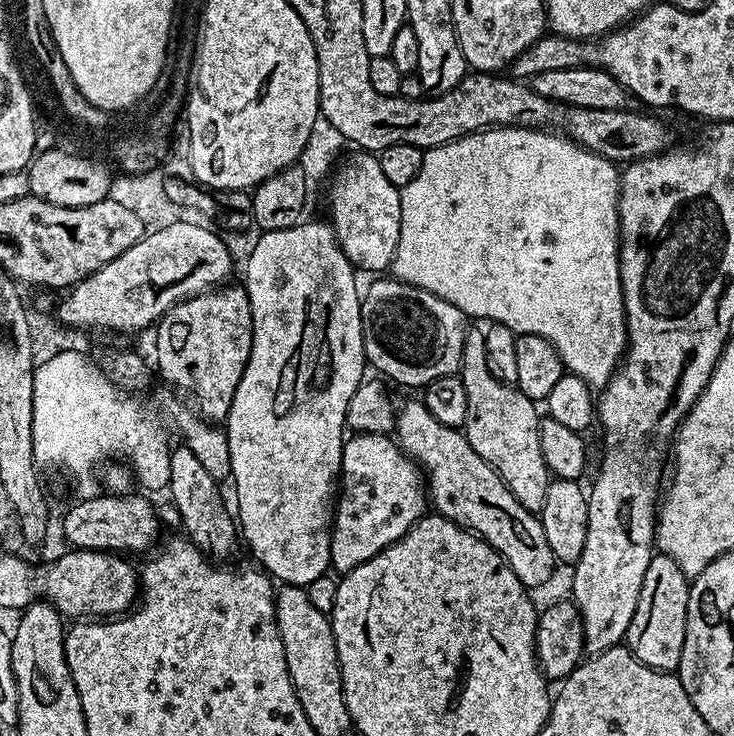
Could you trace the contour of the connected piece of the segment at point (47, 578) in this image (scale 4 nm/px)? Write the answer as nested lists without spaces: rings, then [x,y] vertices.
[[[69,549],[62,556],[44,565],[33,563],[36,599],[45,599],[68,620],[110,618],[129,611],[139,597],[137,569],[117,553]]]

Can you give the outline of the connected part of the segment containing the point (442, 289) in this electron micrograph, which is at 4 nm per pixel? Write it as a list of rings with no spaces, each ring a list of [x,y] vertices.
[[[485,128],[482,132],[470,132],[468,135],[451,140],[449,144],[443,144],[437,148],[429,148],[424,153],[424,161],[422,162],[422,170],[415,178],[407,184],[400,193],[401,206],[404,210],[410,209],[411,204],[416,204],[417,212],[410,216],[410,224],[412,224],[418,232],[432,232],[436,228],[436,237],[427,244],[422,237],[418,236],[414,241],[405,239],[402,244],[403,251],[406,253],[413,252],[409,258],[408,264],[412,269],[409,270],[407,279],[415,288],[426,290],[430,294],[434,294],[438,298],[442,298],[446,302],[450,302],[454,306],[458,306],[458,310],[462,310],[465,317],[473,318],[477,316],[483,322],[491,322],[493,324],[501,324],[510,329],[511,332],[521,336],[541,336],[546,338],[556,347],[556,352],[560,356],[560,360],[564,364],[565,369],[569,373],[576,375],[585,381],[592,390],[603,390],[608,385],[608,380],[612,377],[627,349],[628,346],[628,327],[626,326],[626,318],[624,317],[624,295],[622,294],[622,282],[620,281],[620,215],[618,214],[618,202],[620,201],[620,172],[617,165],[606,159],[605,156],[594,154],[590,149],[583,148],[581,144],[577,144],[575,140],[569,140],[563,134],[557,134],[552,130],[541,130],[539,128]]]

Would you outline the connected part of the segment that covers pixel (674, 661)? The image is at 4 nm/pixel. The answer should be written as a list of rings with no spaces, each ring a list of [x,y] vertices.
[[[653,555],[650,566],[646,566],[646,578],[642,578],[642,594],[638,594],[638,606],[634,618],[630,618],[626,637],[628,651],[646,666],[660,672],[675,673],[679,669],[686,638],[689,587],[689,577],[684,575],[674,558]]]

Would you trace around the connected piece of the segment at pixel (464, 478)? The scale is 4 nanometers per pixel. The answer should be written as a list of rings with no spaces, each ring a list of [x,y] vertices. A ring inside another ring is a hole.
[[[419,399],[412,400],[404,409],[397,411],[394,416],[394,436],[398,441],[401,448],[412,457],[413,460],[417,461],[419,467],[423,469],[426,476],[426,492],[430,497],[430,504],[432,504],[437,513],[441,516],[445,516],[448,520],[453,520],[456,524],[461,524],[464,528],[467,528],[469,532],[474,532],[476,535],[480,536],[487,542],[488,545],[496,551],[496,553],[504,559],[505,562],[510,566],[510,570],[514,570],[514,574],[518,574],[518,578],[524,583],[525,588],[529,590],[535,590],[535,588],[540,588],[548,579],[552,576],[552,567],[557,563],[554,558],[554,554],[550,550],[550,542],[546,542],[546,530],[542,530],[542,522],[540,521],[539,515],[530,510],[526,510],[526,506],[522,506],[522,502],[518,502],[518,498],[514,498],[514,494],[506,486],[506,482],[498,475],[494,469],[489,466],[475,450],[470,446],[470,442],[466,437],[464,437],[463,431],[446,426],[442,422],[438,422],[434,418],[434,414],[430,414],[430,410],[426,410],[426,406]]]

